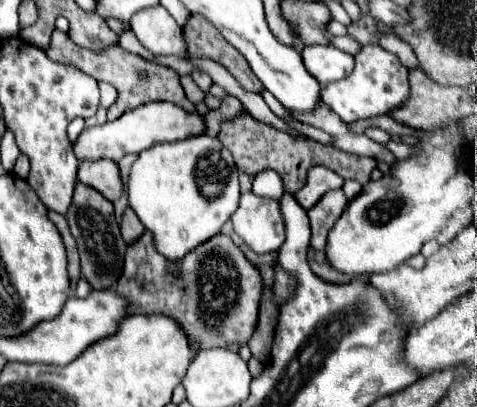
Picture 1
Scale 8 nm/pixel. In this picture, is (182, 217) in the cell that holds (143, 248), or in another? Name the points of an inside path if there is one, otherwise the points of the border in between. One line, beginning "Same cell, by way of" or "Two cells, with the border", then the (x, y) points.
Two cells, with the border (146, 231), (150, 232), (153, 235), (154, 247), (157, 249), (157, 252), (161, 253), (161, 256), (164, 256), (168, 261)

